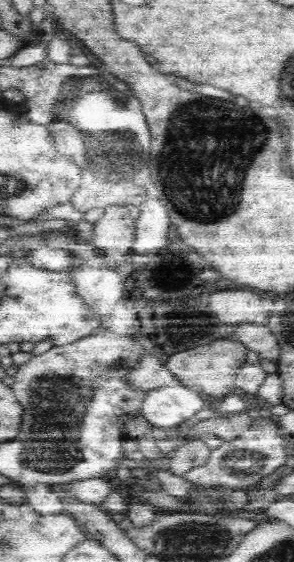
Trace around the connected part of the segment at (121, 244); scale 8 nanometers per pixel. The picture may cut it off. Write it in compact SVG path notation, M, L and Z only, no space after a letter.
M129 206L107 207L103 217L94 224L97 246L103 250L117 248L121 254L127 254L135 238L135 214L135 210Z

